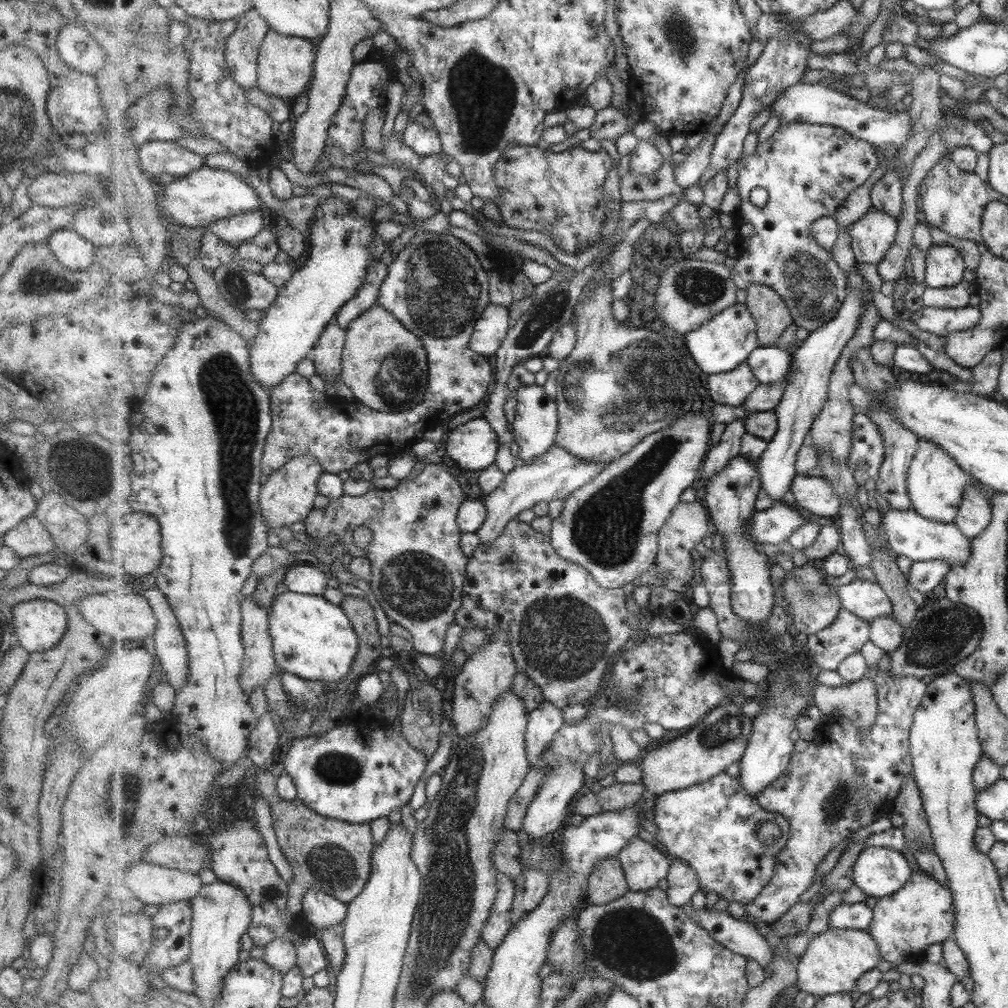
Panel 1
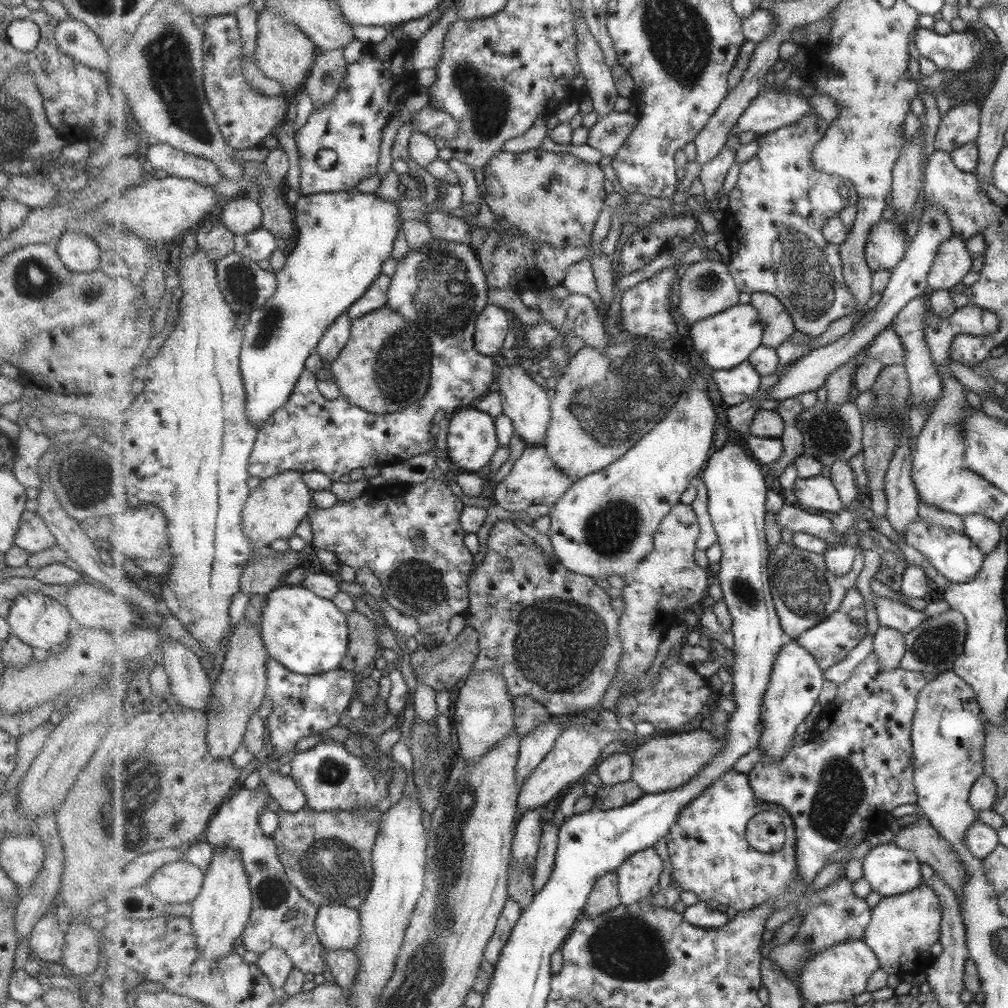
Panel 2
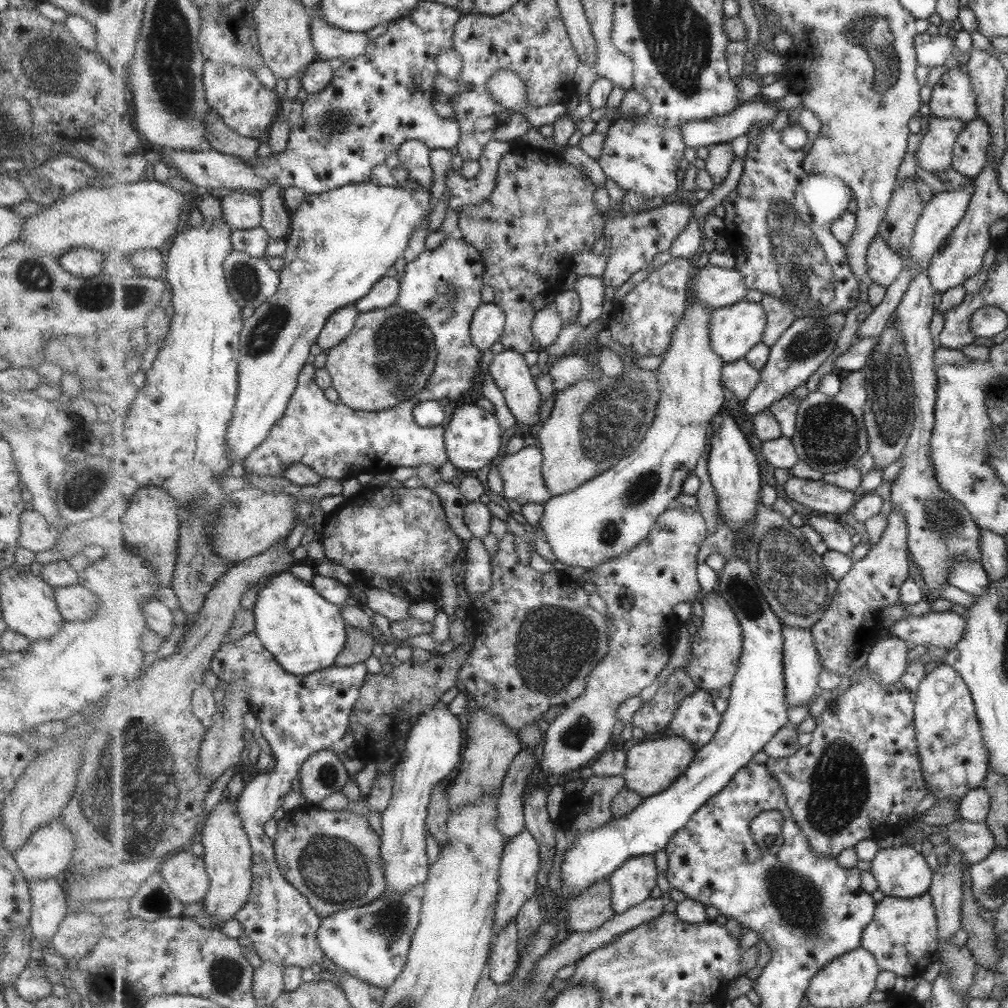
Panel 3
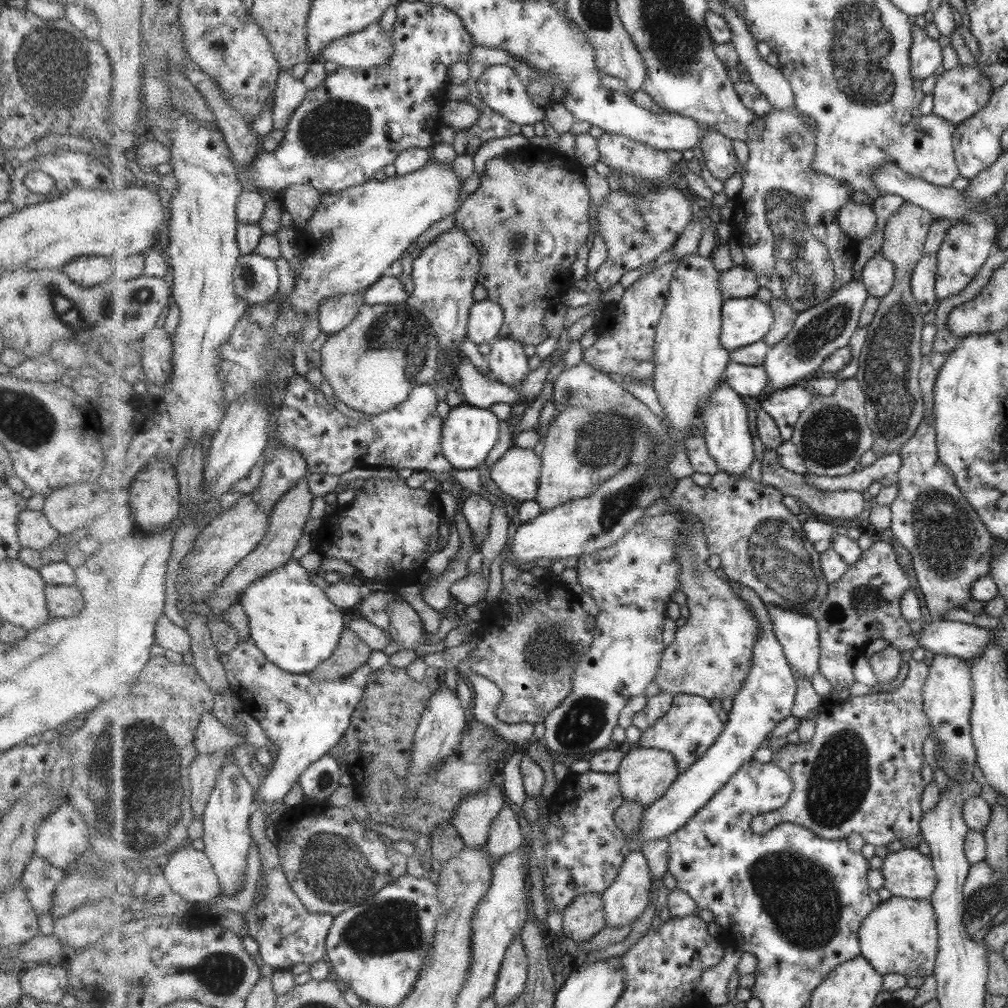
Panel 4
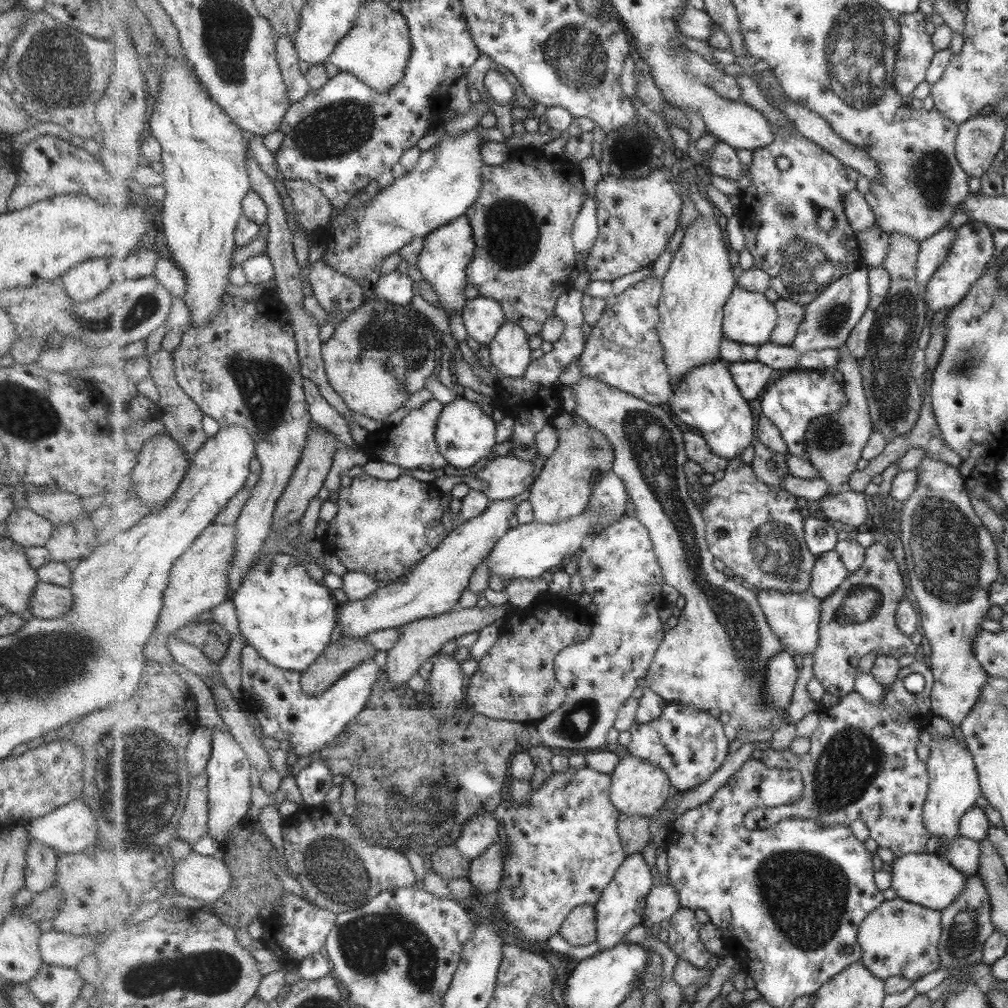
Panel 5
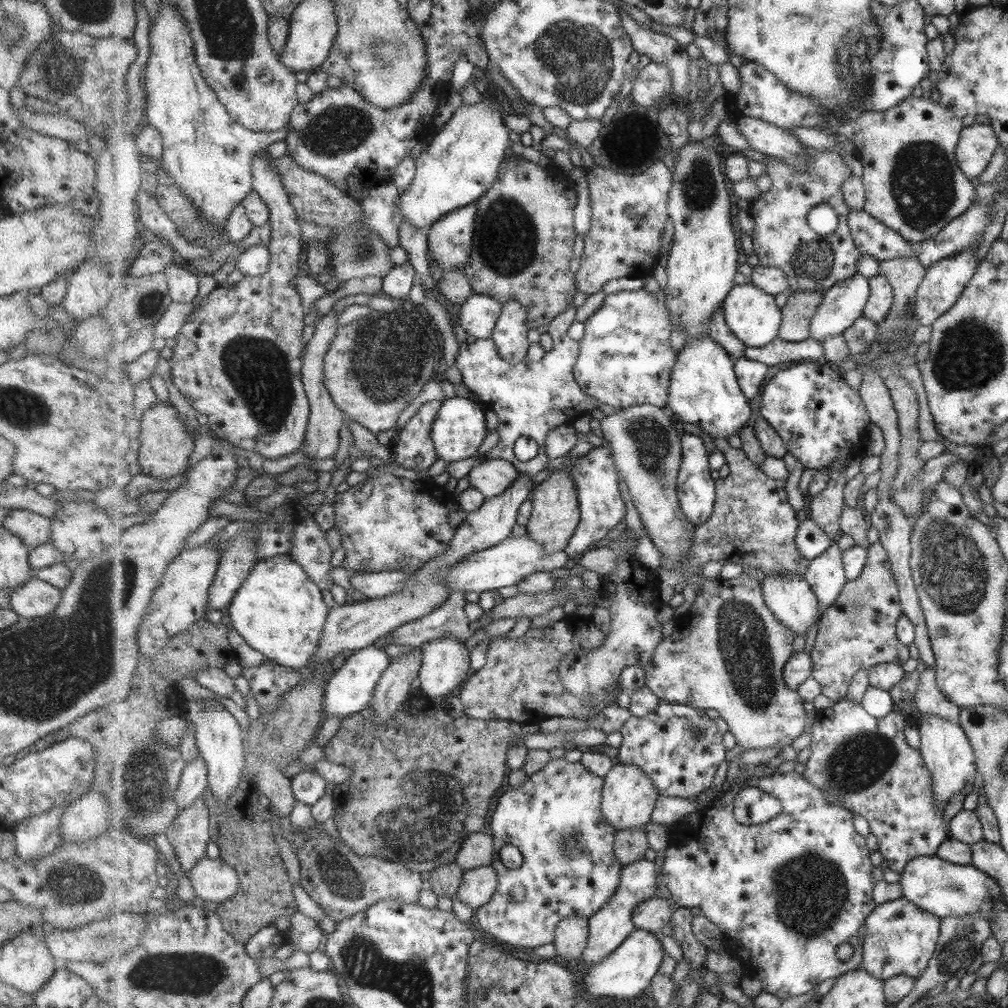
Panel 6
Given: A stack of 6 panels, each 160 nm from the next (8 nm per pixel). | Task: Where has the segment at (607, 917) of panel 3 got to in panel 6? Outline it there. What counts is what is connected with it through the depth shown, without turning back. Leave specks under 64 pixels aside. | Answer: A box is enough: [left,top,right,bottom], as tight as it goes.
[554,916,590,961]

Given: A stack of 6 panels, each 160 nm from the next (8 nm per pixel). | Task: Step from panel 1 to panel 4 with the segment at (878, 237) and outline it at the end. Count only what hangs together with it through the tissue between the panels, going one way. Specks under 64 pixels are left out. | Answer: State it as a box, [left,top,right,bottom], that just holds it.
[862,252,896,298]

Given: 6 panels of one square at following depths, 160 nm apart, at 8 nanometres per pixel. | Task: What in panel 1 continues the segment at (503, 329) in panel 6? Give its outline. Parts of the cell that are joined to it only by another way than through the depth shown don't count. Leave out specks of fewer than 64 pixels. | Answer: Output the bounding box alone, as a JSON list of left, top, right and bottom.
[513,384,560,463]

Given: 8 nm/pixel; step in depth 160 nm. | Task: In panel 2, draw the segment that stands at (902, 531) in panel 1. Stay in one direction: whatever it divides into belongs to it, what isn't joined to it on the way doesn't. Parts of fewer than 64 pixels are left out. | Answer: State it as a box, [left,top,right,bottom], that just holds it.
[904,518,983,583]

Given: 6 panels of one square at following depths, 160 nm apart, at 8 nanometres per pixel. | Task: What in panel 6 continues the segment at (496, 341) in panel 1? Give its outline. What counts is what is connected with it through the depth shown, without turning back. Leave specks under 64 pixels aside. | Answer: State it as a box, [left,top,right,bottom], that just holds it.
[460,293,504,339]

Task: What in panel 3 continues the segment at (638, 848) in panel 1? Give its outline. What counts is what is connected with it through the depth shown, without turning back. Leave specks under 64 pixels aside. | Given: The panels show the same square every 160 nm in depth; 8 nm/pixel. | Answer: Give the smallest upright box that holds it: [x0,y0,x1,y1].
[609,855,658,914]

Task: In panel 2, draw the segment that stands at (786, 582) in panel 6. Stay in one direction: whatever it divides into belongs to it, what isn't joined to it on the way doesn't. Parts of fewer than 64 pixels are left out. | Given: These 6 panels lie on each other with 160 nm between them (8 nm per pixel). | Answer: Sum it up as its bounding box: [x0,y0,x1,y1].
[759,639,825,761]

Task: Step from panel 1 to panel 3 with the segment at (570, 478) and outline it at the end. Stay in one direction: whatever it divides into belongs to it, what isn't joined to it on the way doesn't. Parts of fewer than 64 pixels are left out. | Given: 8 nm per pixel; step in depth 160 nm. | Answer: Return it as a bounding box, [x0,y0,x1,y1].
[498,445,551,504]

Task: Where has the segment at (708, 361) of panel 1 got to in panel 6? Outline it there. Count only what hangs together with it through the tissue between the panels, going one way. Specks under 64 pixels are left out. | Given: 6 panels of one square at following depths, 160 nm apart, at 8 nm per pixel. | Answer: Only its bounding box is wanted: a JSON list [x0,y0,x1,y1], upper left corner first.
[723,281,784,348]

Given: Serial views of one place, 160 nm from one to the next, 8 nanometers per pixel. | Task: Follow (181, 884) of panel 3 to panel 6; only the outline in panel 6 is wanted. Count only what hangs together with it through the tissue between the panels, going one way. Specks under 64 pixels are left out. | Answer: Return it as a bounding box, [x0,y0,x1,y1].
[190,858,241,903]

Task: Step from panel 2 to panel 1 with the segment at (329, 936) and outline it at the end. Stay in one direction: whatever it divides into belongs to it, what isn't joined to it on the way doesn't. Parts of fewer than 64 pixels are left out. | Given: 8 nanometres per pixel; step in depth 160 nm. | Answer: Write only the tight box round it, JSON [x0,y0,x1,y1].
[302,888,349,930]

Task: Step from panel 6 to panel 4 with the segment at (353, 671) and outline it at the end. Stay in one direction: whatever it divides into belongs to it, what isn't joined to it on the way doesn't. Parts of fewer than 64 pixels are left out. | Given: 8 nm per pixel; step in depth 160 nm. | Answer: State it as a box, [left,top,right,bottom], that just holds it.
[221,638,374,804]

